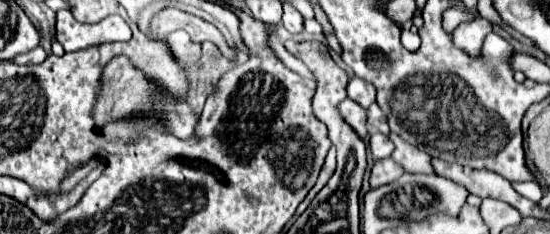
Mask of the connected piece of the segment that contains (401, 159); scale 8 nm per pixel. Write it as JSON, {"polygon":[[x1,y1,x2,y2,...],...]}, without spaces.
{"polygon":[[391,133,389,135,391,141,395,143,395,151,391,155,391,159,395,163,399,163,407,173,425,173,425,175,431,175,435,173,433,171,433,165,431,165,431,157,419,149,415,149,413,145,405,143,399,135]]}

